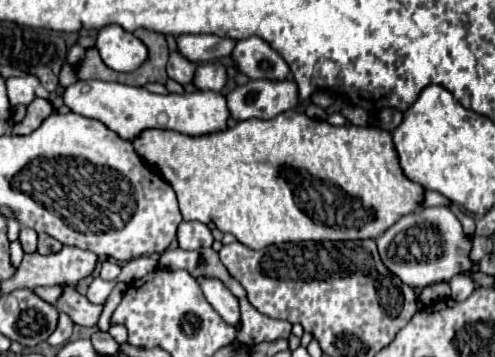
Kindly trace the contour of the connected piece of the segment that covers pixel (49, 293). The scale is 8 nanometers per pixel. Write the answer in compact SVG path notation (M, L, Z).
M56 284L56 286L48 286L48 288L36 288L36 294L40 296L40 298L44 298L46 302L50 302L50 304L56 304L58 302L58 298L64 294L64 288L66 288L66 284Z

